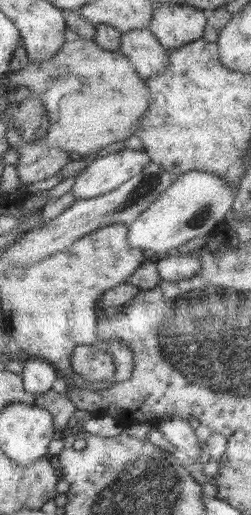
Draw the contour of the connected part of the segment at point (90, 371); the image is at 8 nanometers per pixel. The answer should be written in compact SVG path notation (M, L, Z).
M81 345L73 349L70 358L73 370L87 383L111 377L115 370L113 357L94 345Z

